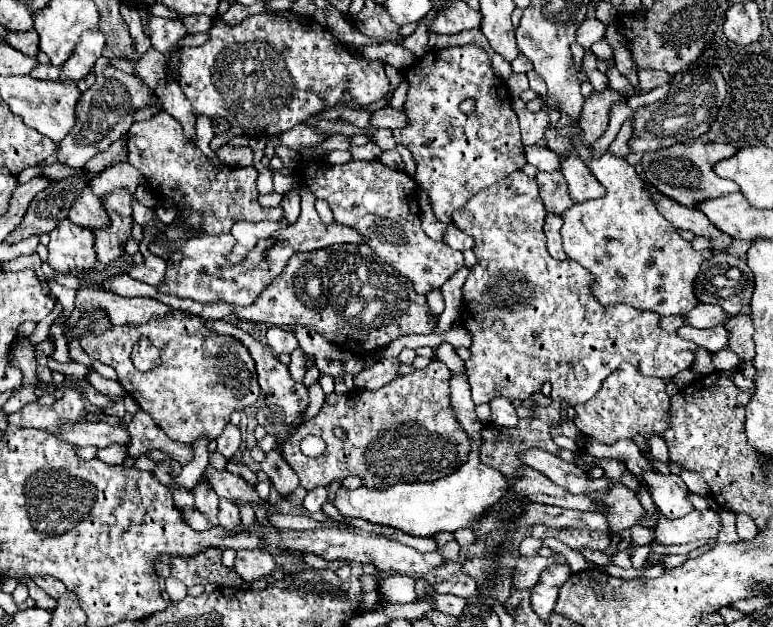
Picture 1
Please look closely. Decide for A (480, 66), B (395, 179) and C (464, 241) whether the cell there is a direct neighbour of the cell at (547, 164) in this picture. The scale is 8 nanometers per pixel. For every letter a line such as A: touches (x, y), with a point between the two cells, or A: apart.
A: touches (524, 155)
B: apart
C: apart

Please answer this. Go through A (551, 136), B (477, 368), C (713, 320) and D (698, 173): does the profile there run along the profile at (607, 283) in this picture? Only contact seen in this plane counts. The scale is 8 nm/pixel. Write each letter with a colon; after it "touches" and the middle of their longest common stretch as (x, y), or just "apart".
A: touches (590, 173)
B: touches (612, 304)
C: touches (692, 309)
D: touches (640, 174)

